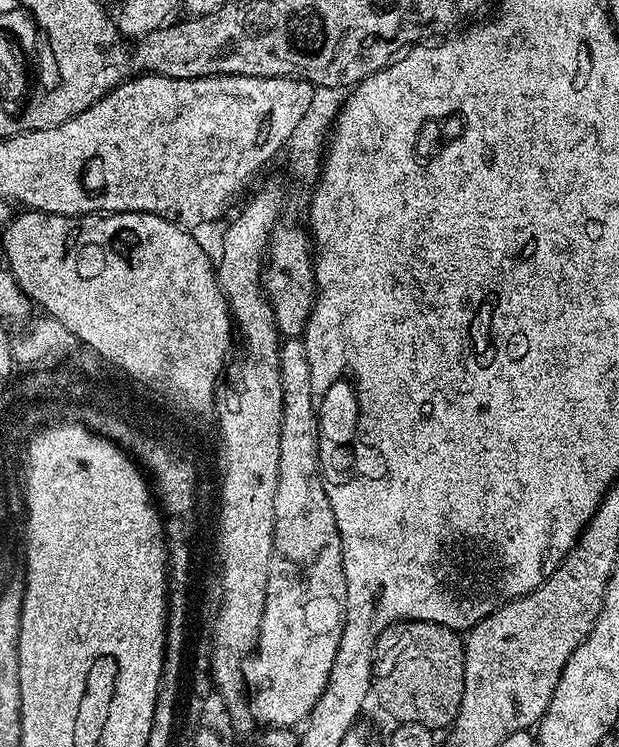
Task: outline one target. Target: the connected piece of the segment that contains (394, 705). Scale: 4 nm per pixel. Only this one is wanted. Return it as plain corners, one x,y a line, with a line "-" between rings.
410,620
382,630
376,643
376,657
372,660
371,695
393,716
393,721
402,724
418,722
433,730
447,729
456,723
463,693
464,642
457,629
436,624
433,620

